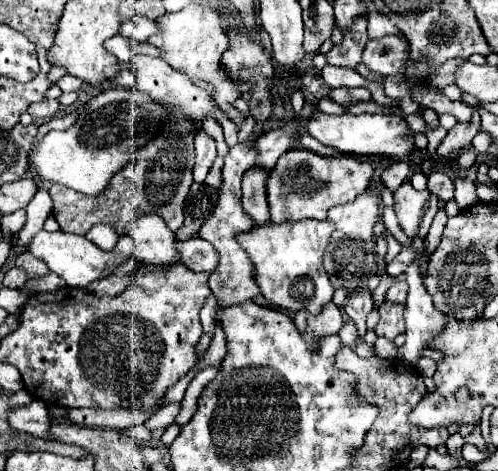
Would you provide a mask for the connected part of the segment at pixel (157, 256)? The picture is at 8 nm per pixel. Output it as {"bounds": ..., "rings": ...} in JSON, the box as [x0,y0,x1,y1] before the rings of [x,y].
{"bounds":[128,214,178,266],"rings":[[[146,214],[146,216],[138,216],[134,222],[128,224],[128,234],[134,240],[134,256],[138,260],[144,262],[144,266],[170,266],[170,264],[178,264],[178,252],[174,248],[174,234],[166,228],[166,222],[158,216],[158,214]]]}

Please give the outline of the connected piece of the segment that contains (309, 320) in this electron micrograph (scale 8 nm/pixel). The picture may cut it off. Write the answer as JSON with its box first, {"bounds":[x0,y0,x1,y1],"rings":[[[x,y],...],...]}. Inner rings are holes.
{"bounds":[292,302,344,338],"rings":[[[332,302],[326,308],[322,308],[322,312],[318,316],[310,316],[310,312],[296,312],[292,314],[294,324],[298,326],[298,330],[312,334],[312,338],[320,338],[320,336],[328,336],[328,334],[336,334],[344,320],[342,320],[342,312],[340,308]]]}

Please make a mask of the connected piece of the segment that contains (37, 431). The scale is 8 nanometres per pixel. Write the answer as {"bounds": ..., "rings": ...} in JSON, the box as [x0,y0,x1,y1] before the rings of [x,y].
{"bounds":[6,400,50,438],"rings":[[[32,400],[28,406],[12,408],[6,416],[10,422],[10,428],[16,428],[18,432],[28,432],[38,438],[46,438],[50,430],[50,418],[44,402]]]}

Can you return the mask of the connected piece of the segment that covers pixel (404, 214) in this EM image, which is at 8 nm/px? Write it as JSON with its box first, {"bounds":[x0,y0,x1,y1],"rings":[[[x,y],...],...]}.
{"bounds":[394,182,428,238],"rings":[[[402,182],[398,190],[394,190],[394,212],[398,216],[398,222],[402,230],[412,238],[418,232],[420,226],[420,214],[424,208],[424,202],[428,200],[428,190],[414,190],[410,182]]]}

